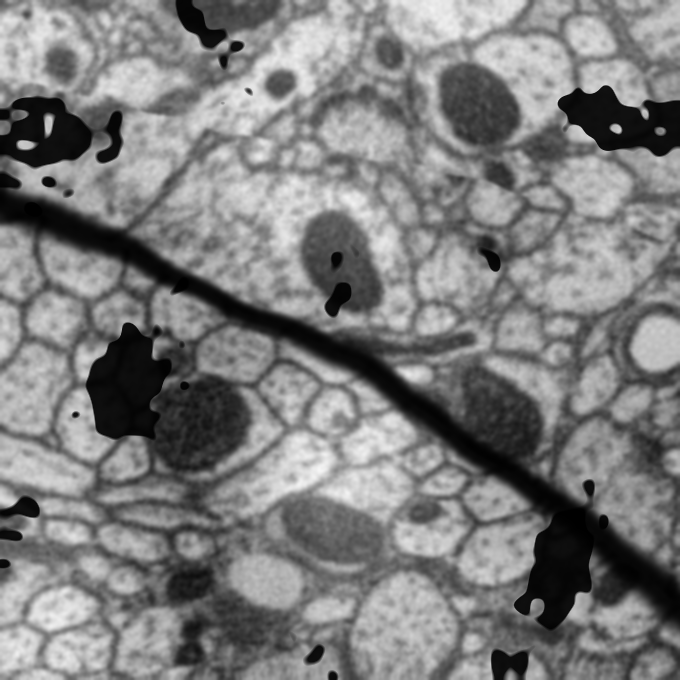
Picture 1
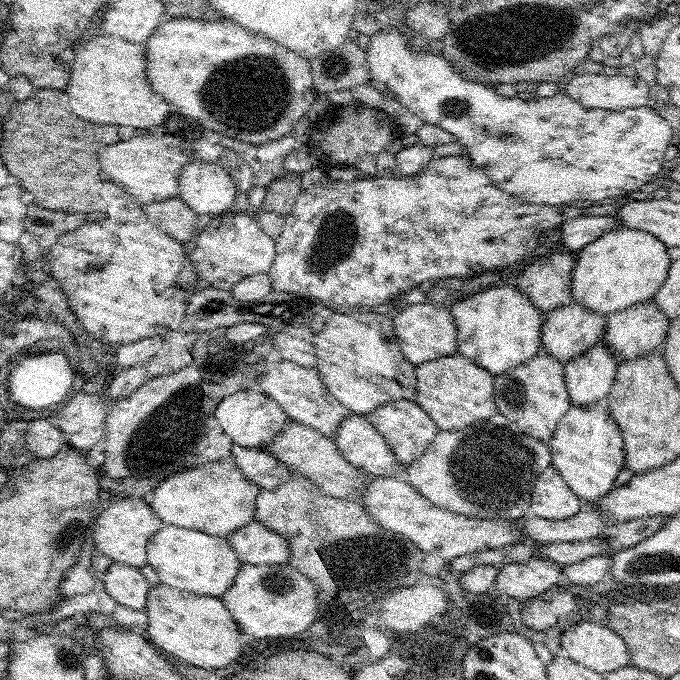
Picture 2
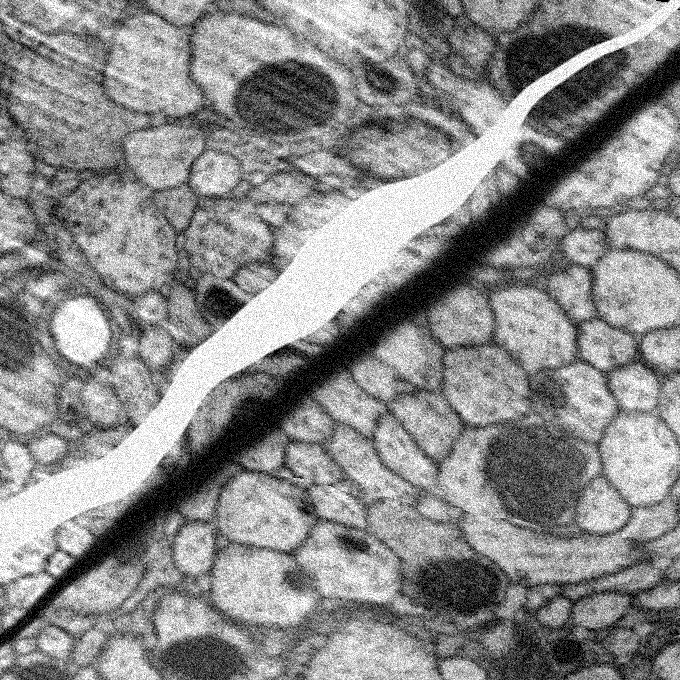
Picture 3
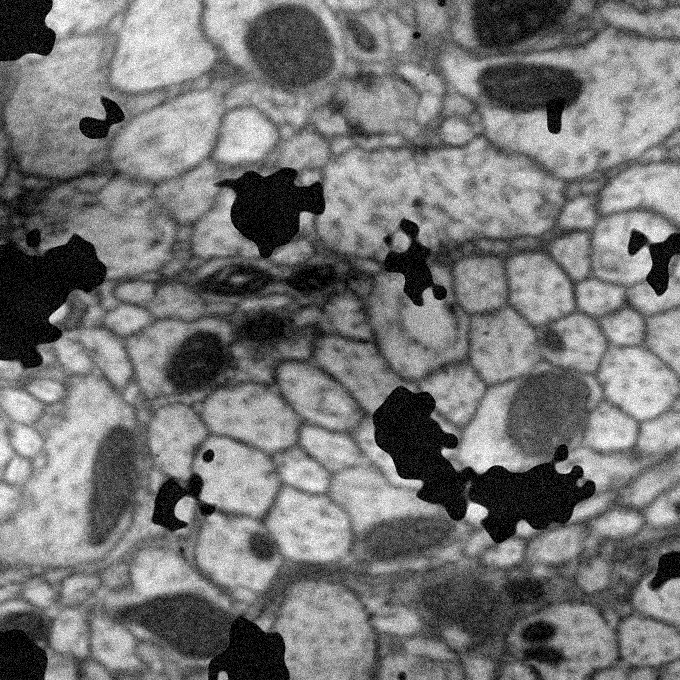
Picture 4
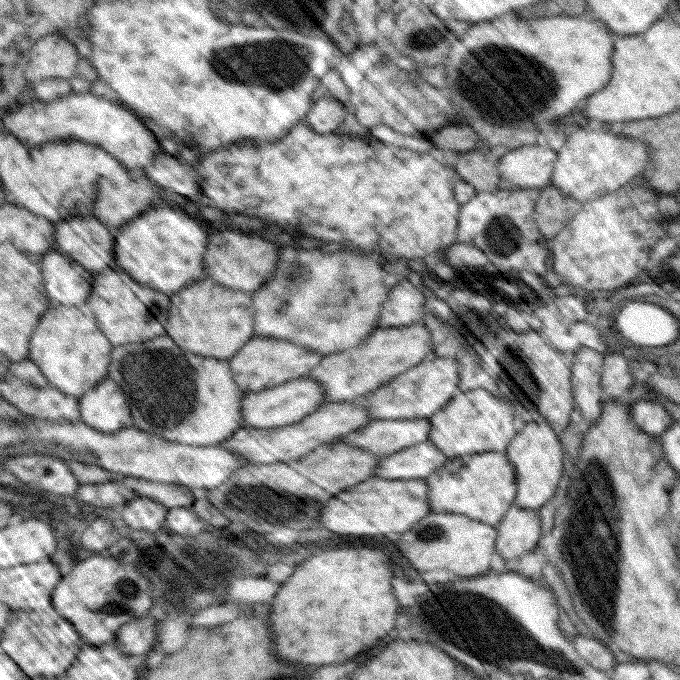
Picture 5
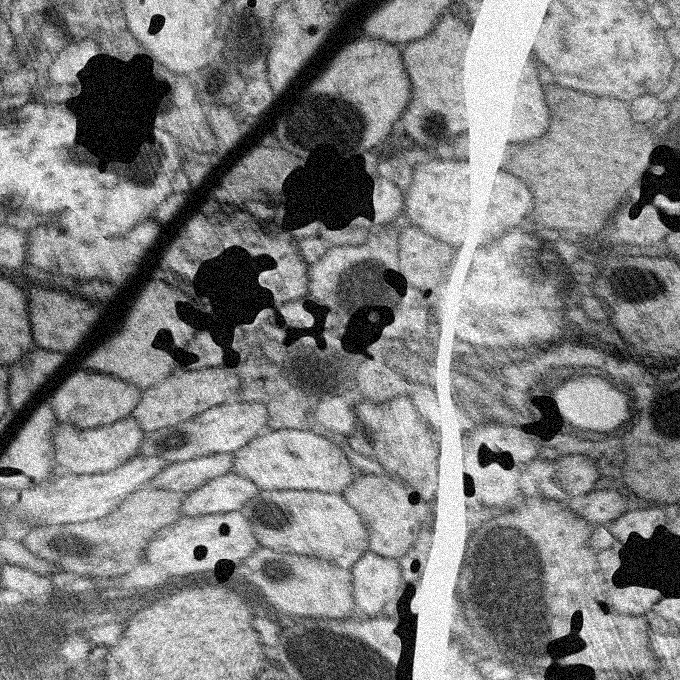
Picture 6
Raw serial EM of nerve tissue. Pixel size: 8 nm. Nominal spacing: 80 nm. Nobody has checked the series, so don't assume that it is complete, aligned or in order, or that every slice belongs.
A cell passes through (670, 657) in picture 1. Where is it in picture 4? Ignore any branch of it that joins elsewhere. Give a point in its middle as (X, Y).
(94, 679)

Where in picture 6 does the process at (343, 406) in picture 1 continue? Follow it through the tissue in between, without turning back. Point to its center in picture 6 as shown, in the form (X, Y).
(103, 450)

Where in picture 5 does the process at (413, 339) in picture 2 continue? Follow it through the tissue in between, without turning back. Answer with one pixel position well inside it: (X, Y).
(246, 264)

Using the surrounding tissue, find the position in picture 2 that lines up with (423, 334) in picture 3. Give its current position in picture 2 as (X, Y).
(398, 348)

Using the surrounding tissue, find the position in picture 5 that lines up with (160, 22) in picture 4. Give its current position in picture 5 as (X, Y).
(657, 61)

